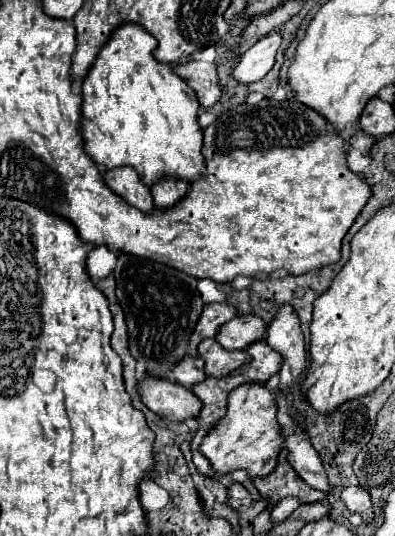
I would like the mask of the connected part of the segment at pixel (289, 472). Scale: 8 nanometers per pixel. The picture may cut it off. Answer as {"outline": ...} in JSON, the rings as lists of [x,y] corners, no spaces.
{"outline":[[[286,450],[280,452],[278,456],[278,466],[274,468],[272,474],[268,474],[266,478],[256,478],[254,486],[258,488],[260,496],[264,500],[268,500],[268,508],[272,508],[278,500],[286,498],[286,496],[294,496],[298,498],[302,504],[312,504],[312,502],[320,502],[326,498],[326,492],[318,492],[314,488],[310,488],[296,472],[294,468],[288,464],[286,460]]]}

